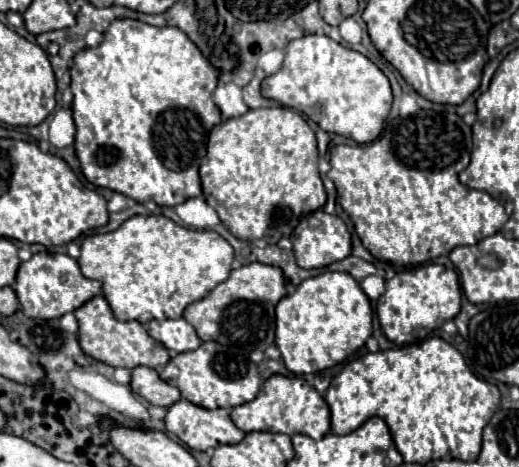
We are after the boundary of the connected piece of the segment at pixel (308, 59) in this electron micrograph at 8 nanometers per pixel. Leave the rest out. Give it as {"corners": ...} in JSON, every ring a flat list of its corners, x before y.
{"corners":[[307,34,286,46,282,68,262,80,262,96,294,108,314,120,322,130,356,140,374,142,392,106,392,88,382,70,360,52,354,52,333,38]]}

